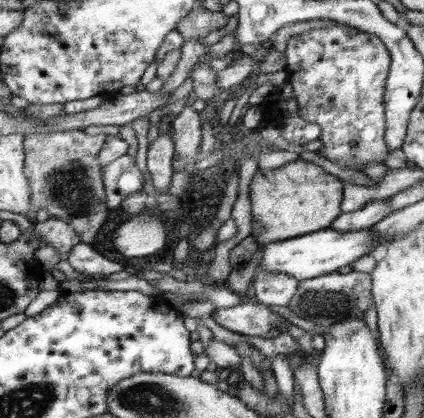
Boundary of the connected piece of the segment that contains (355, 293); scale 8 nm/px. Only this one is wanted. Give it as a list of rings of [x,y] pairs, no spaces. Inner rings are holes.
[[[355,270],[349,273],[337,271],[300,281],[296,294],[288,301],[288,307],[299,317],[313,320],[313,323],[328,328],[351,318],[365,318],[367,309],[370,306],[374,308],[371,290],[372,277],[368,273]]]

